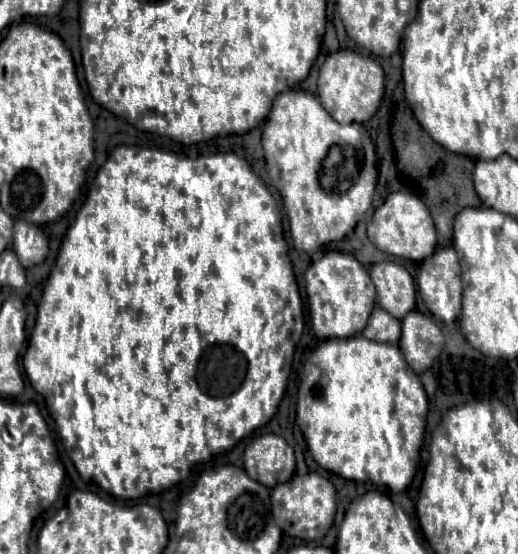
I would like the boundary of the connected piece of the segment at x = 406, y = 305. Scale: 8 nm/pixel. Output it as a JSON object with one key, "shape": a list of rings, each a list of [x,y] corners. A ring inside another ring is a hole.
{"shape":[[[393,261],[375,263],[369,269],[379,305],[395,319],[403,319],[415,307],[415,285],[409,271]]]}

